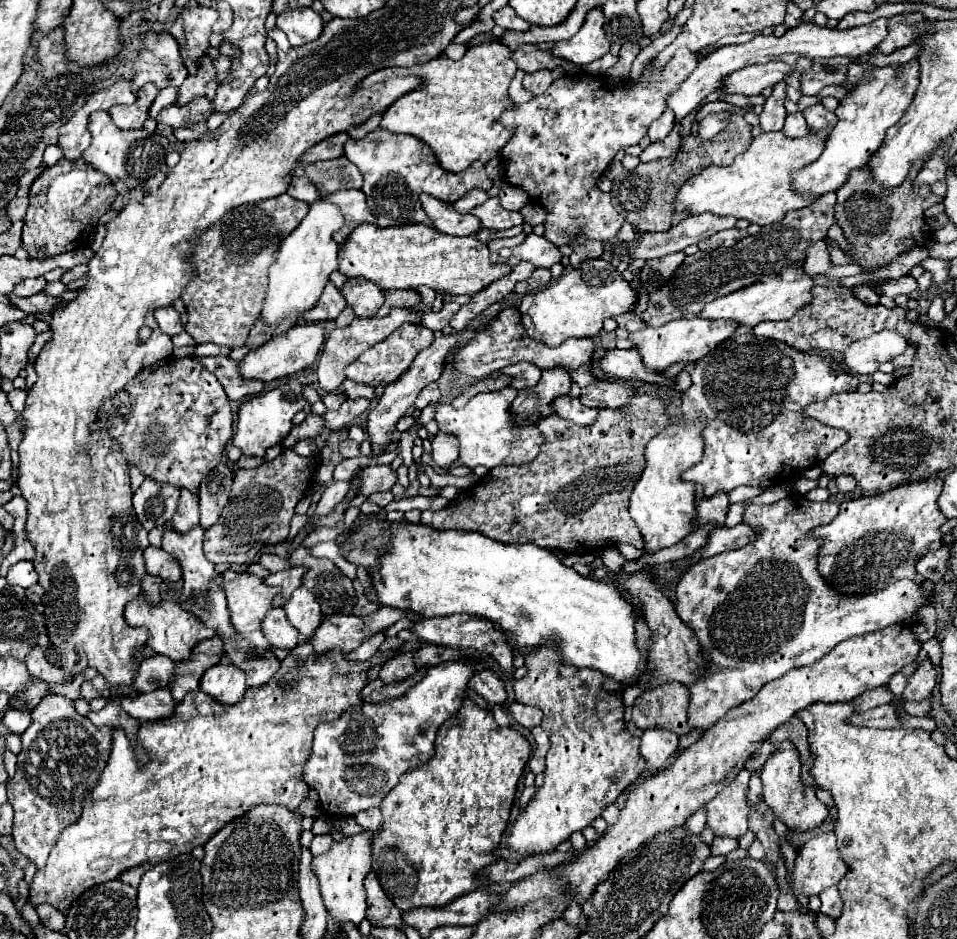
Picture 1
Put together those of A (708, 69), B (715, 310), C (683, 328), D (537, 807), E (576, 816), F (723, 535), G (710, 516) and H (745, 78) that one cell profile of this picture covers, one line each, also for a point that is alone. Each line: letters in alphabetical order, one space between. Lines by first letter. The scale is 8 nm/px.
A
B
C
D E
F
G
H

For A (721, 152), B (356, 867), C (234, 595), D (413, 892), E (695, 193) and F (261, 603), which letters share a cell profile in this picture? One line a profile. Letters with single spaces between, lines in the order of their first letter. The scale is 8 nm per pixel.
A
B
C F
D
E

